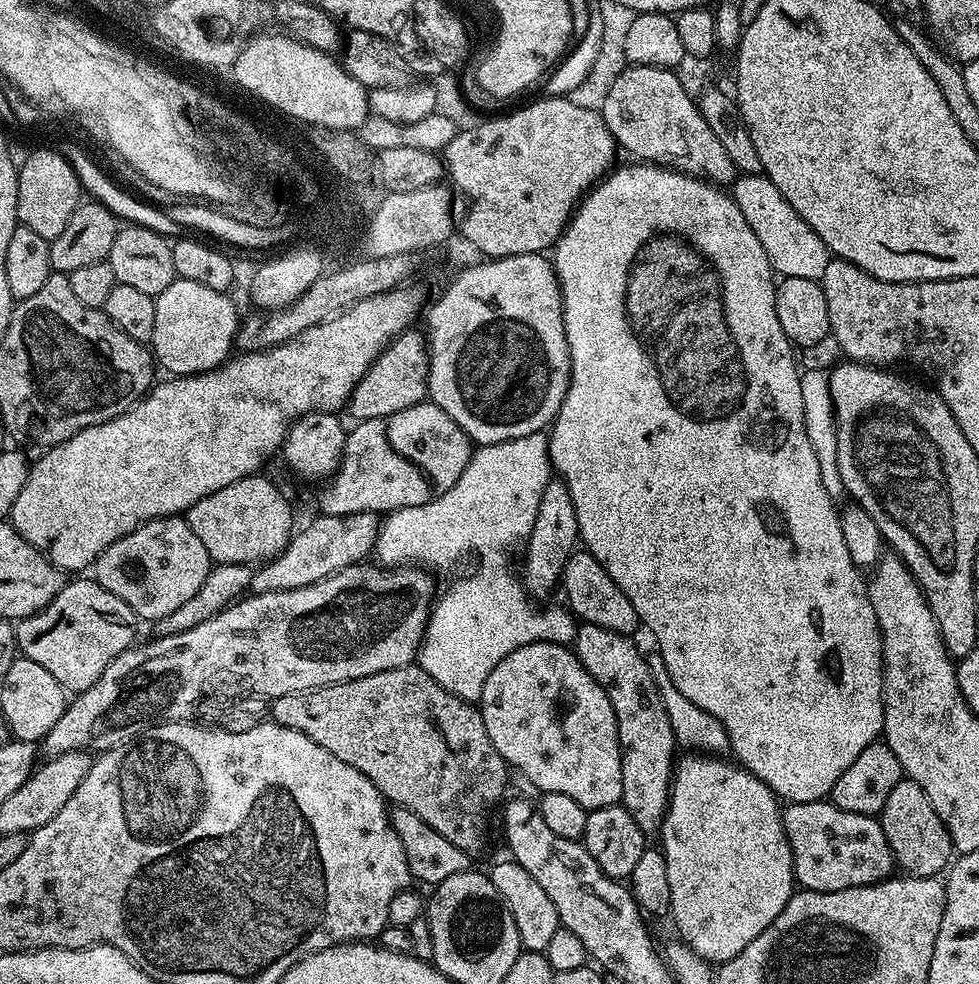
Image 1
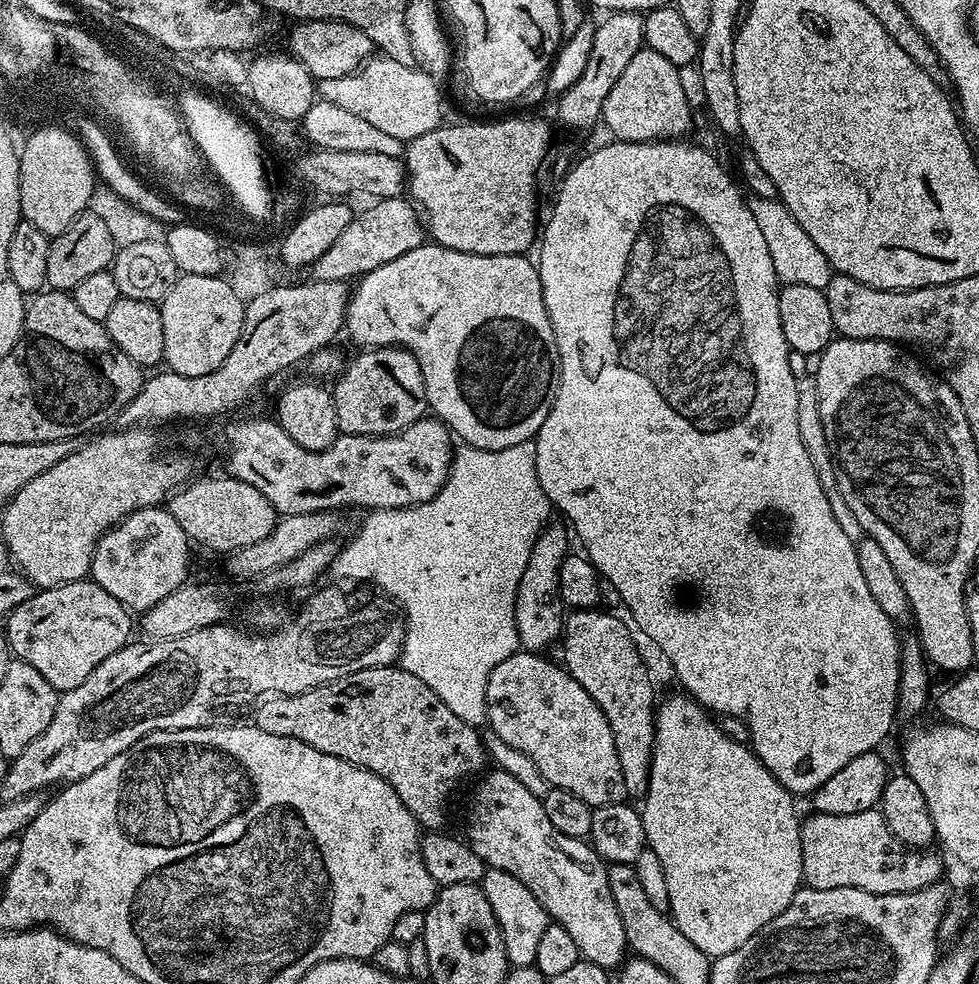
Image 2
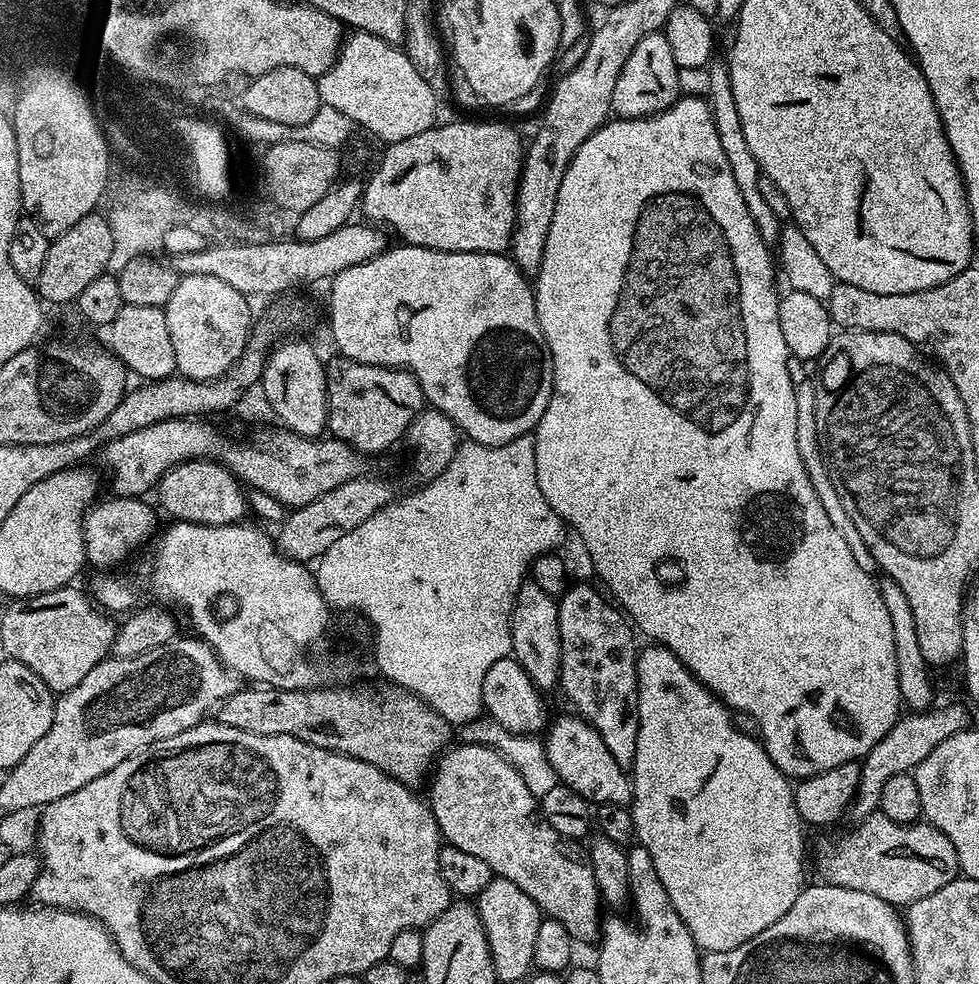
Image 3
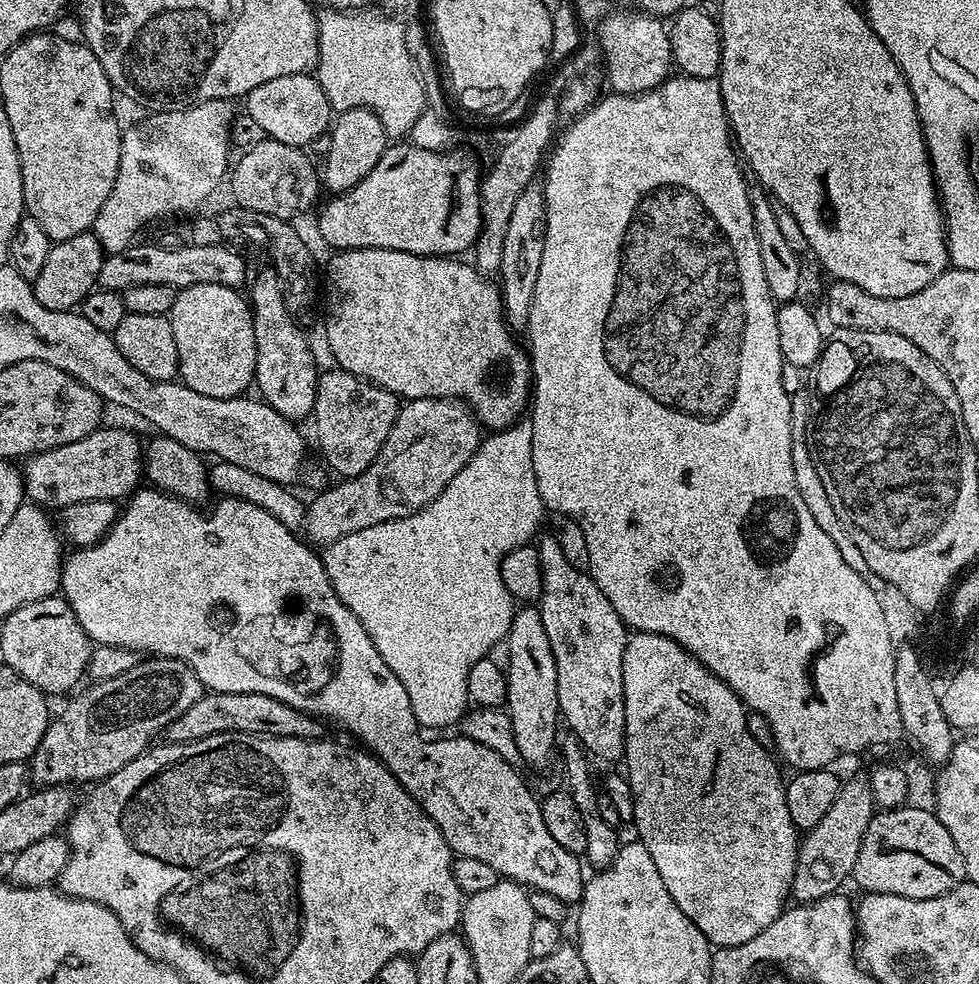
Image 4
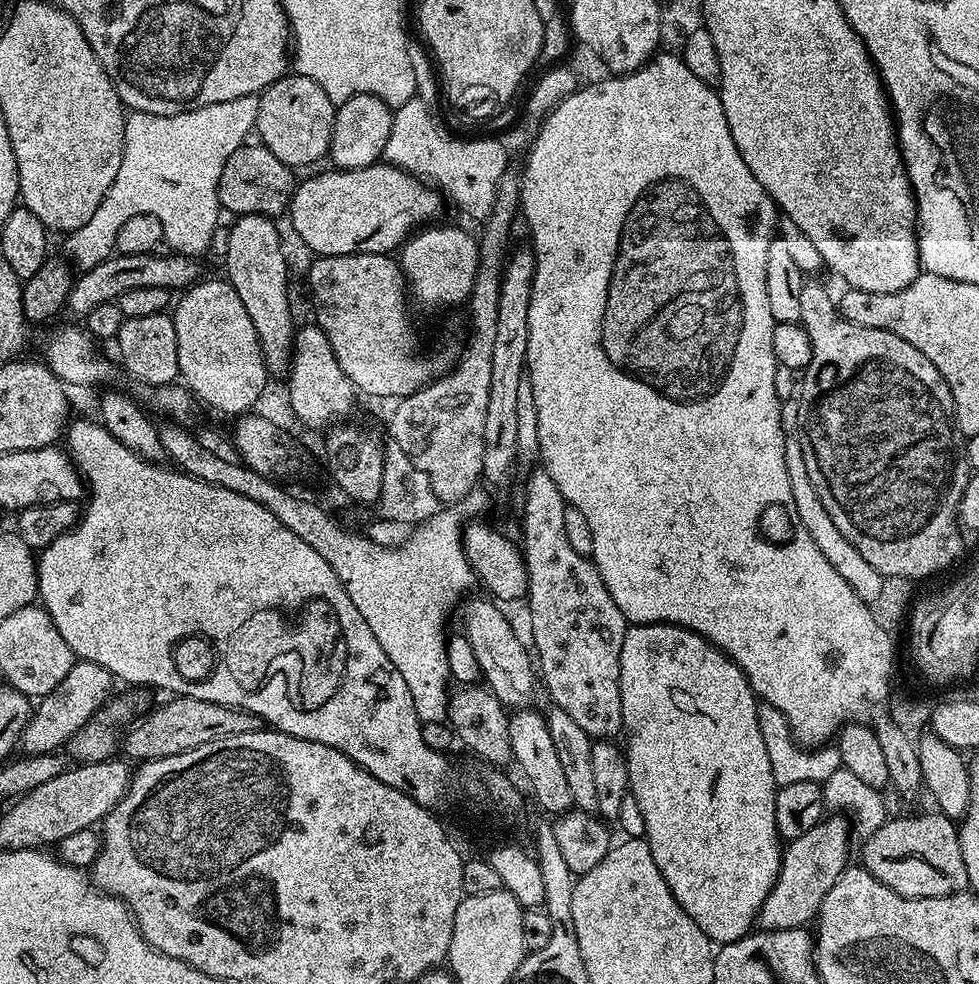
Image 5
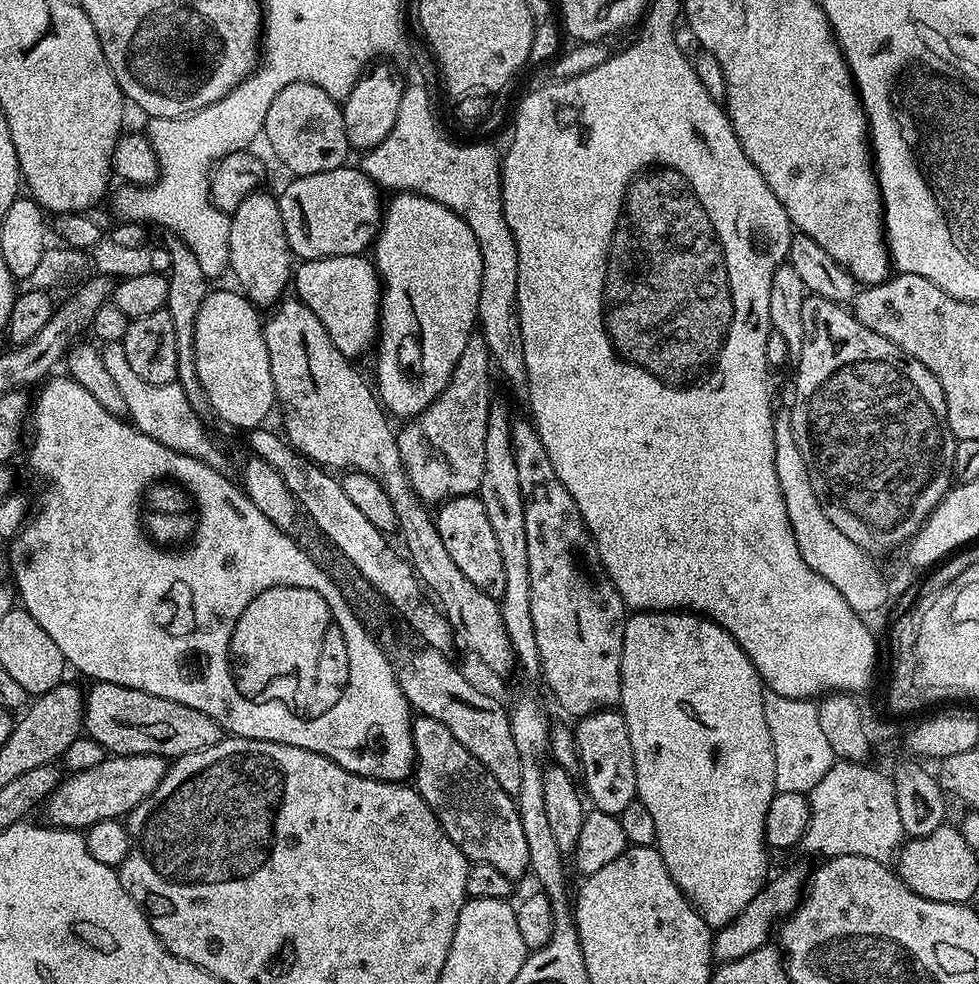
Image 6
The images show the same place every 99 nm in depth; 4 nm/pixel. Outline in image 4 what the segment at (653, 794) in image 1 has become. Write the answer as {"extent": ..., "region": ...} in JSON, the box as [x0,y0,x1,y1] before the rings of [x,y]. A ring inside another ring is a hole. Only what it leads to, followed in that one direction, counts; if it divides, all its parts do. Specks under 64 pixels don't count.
{"extent":[538,535,630,762],"region":[[[541,535],[538,540],[538,547],[540,549],[540,569],[544,571],[542,578],[542,594],[538,601],[540,609],[540,617],[542,624],[546,626],[546,636],[550,638],[550,650],[554,650],[554,662],[558,666],[558,706],[560,707],[560,714],[563,723],[568,724],[568,728],[573,737],[579,740],[584,746],[585,752],[596,756],[600,760],[616,760],[616,762],[623,761],[624,758],[624,739],[626,738],[626,706],[624,705],[624,679],[622,678],[622,654],[628,645],[628,638],[630,635],[629,629],[624,623],[624,619],[620,617],[614,610],[614,606],[610,606],[610,602],[606,598],[606,594],[602,594],[602,590],[598,590],[598,586],[588,575],[583,567],[575,568],[574,565],[568,561],[568,556],[564,553],[564,548],[552,536]]]}

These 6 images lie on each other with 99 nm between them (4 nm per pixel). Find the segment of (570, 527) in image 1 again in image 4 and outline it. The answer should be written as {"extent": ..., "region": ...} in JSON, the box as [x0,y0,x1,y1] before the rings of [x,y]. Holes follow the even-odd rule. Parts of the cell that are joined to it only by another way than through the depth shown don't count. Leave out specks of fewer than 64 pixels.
{"extent":[506,606,562,768],"region":[[[524,606],[515,613],[512,625],[506,637],[508,644],[508,664],[506,663],[506,675],[508,678],[508,720],[512,723],[510,735],[517,742],[520,751],[520,760],[528,763],[532,768],[544,768],[548,759],[553,759],[558,748],[558,735],[556,727],[561,727],[562,717],[558,706],[558,666],[554,662],[554,650],[550,650],[550,638],[546,636],[546,626],[542,624],[540,609],[536,606]]]}

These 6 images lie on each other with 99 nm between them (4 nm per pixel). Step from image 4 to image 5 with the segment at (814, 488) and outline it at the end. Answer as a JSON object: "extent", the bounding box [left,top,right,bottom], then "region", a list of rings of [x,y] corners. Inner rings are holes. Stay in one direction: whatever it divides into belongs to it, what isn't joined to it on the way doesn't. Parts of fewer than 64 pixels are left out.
{"extent":[780,399,885,606],"region":[[[785,399],[781,403],[780,413],[786,442],[786,474],[790,474],[790,490],[794,493],[796,517],[800,519],[802,526],[806,526],[810,538],[814,538],[818,550],[826,554],[826,562],[830,562],[830,566],[834,566],[834,570],[838,570],[838,574],[842,574],[842,578],[850,582],[858,598],[862,598],[871,606],[877,601],[878,594],[882,591],[885,577],[880,576],[878,570],[874,570],[874,566],[870,566],[866,558],[862,558],[862,554],[858,554],[853,544],[846,542],[846,538],[842,538],[842,530],[838,530],[838,526],[834,526],[834,518],[826,514],[826,506],[822,506],[822,498],[818,498],[818,490],[814,490],[814,482],[810,482],[810,474],[806,474],[806,458],[802,458],[802,438],[798,422],[799,403],[795,399]]]}

